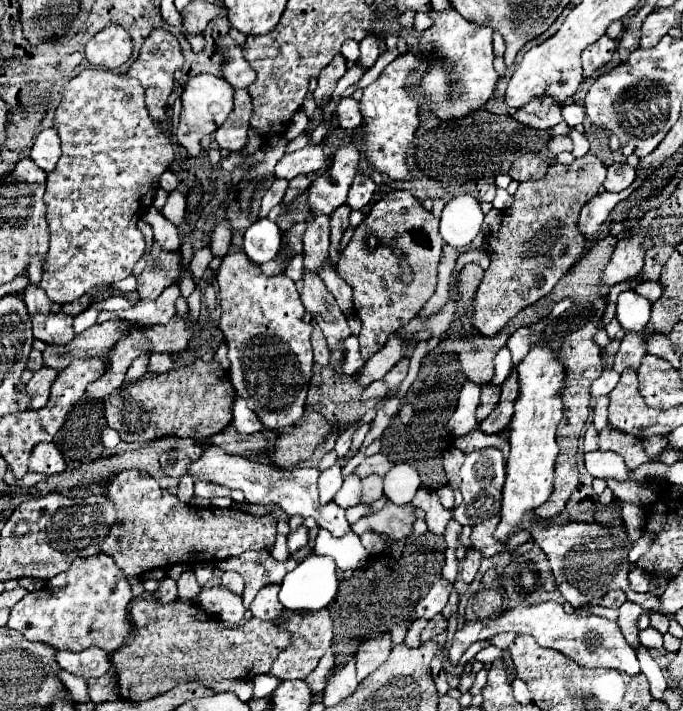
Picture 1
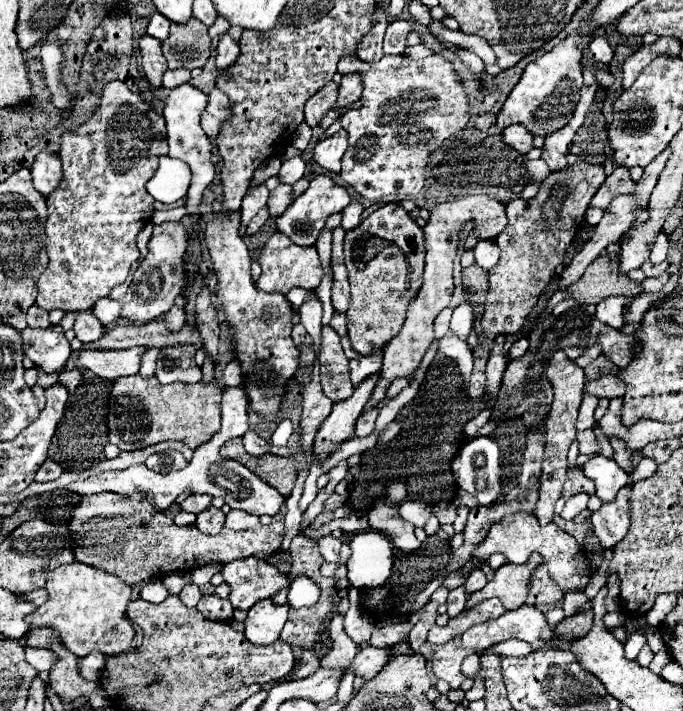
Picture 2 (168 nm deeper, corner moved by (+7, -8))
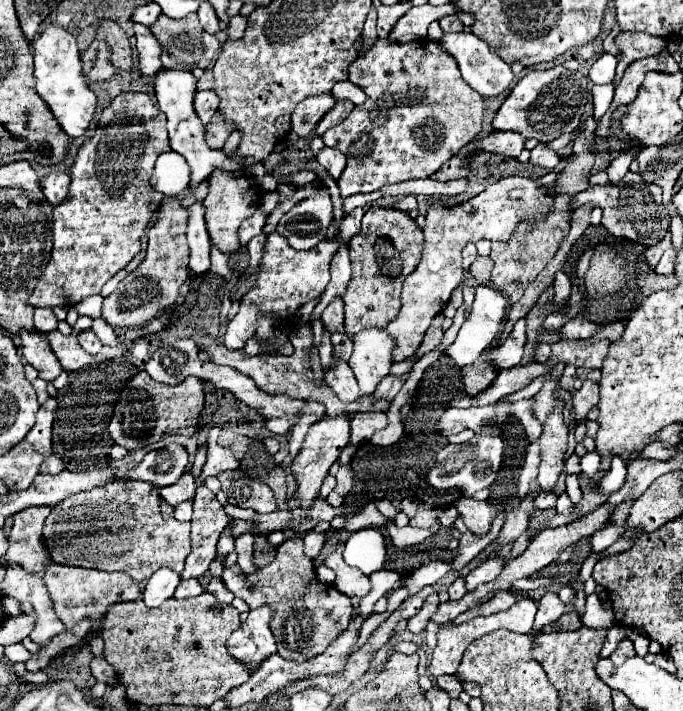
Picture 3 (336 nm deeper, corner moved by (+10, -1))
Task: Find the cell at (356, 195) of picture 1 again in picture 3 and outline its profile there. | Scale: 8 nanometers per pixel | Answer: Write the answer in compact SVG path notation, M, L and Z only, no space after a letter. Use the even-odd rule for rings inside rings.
M355 208L353 212L349 212L343 220L341 220L341 226L339 226L339 232L329 238L329 240L323 240L321 244L317 244L317 248L309 250L309 252L297 252L293 248L289 248L287 240L273 232L267 236L267 242L265 242L265 252L263 252L263 262L261 262L261 268L259 268L259 278L255 282L255 286L245 294L245 298L241 300L241 308L239 312L235 314L235 318L227 324L227 332L225 332L225 346L231 348L231 350L243 350L245 342L249 338L255 336L257 328L255 328L255 316L261 312L265 316L277 316L285 328L295 328L297 322L295 322L295 314L297 310L319 298L323 292L325 292L325 286L329 282L329 264L333 260L333 256L337 254L339 246L341 244L349 244L349 240L361 232L361 218L363 218L365 210L363 208Z

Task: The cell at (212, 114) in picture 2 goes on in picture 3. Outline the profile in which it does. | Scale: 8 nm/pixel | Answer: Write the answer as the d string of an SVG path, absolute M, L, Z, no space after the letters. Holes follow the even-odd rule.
M213 90L197 92L197 94L195 94L195 102L193 102L193 106L195 106L195 112L197 112L199 120L201 120L203 124L207 124L207 122L213 118L213 114L217 112L219 96L217 96Z

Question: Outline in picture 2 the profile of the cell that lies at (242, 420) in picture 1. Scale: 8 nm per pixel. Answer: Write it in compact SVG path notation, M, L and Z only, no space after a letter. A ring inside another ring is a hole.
M252 429L246 431L246 435L242 437L244 441L244 449L250 453L250 455L266 455L268 453L268 443Z

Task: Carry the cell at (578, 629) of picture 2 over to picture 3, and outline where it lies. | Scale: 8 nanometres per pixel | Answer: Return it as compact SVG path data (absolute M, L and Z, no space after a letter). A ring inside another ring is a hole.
M565 612L557 622L547 624L541 628L541 632L561 632L561 630L577 630L581 628L581 618L577 616L577 612Z

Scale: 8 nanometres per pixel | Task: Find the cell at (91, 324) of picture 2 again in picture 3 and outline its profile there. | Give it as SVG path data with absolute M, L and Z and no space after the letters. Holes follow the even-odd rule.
M85 330L85 332L79 332L79 344L81 344L81 348L85 350L85 352L89 352L89 354L97 354L99 350L101 350L101 342L99 342L99 338L91 332L91 330Z

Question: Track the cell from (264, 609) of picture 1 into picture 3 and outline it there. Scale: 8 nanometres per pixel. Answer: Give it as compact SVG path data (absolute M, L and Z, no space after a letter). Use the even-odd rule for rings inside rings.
M261 606L257 610L251 610L247 620L241 622L241 626L227 638L229 654L251 668L259 668L263 660L277 652L273 634L269 630L271 618L271 608Z

